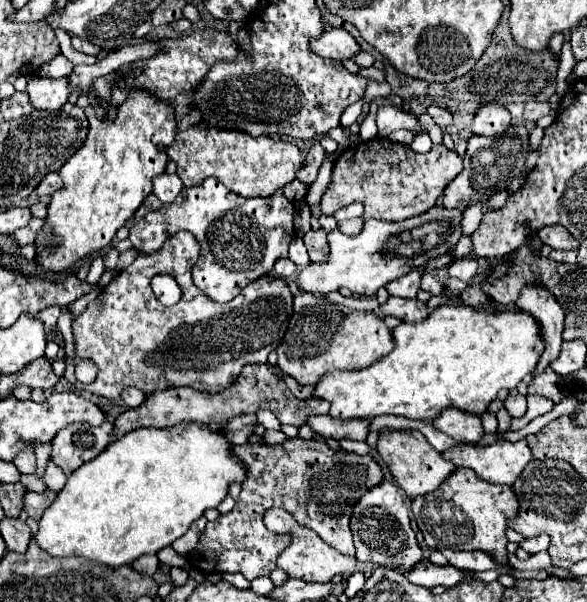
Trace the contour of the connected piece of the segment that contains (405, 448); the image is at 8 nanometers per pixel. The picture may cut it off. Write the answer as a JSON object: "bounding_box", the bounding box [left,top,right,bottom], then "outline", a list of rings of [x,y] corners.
{"bounding_box":[377,430,457,498],"outline":[[[385,430],[377,442],[377,450],[379,454],[383,456],[385,464],[389,466],[393,478],[397,480],[397,484],[405,490],[405,494],[409,498],[415,498],[415,496],[421,496],[421,494],[427,494],[427,492],[433,492],[437,490],[455,470],[457,466],[453,466],[453,462],[445,460],[429,442],[427,438],[413,430],[411,434],[409,432],[397,432],[397,430]]]}

